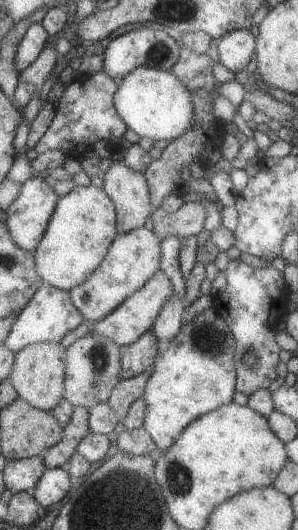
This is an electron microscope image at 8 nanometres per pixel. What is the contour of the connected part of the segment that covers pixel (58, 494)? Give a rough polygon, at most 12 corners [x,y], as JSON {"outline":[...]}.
{"outline":[[69,467],[48,468],[33,493],[50,510],[74,488]]}

